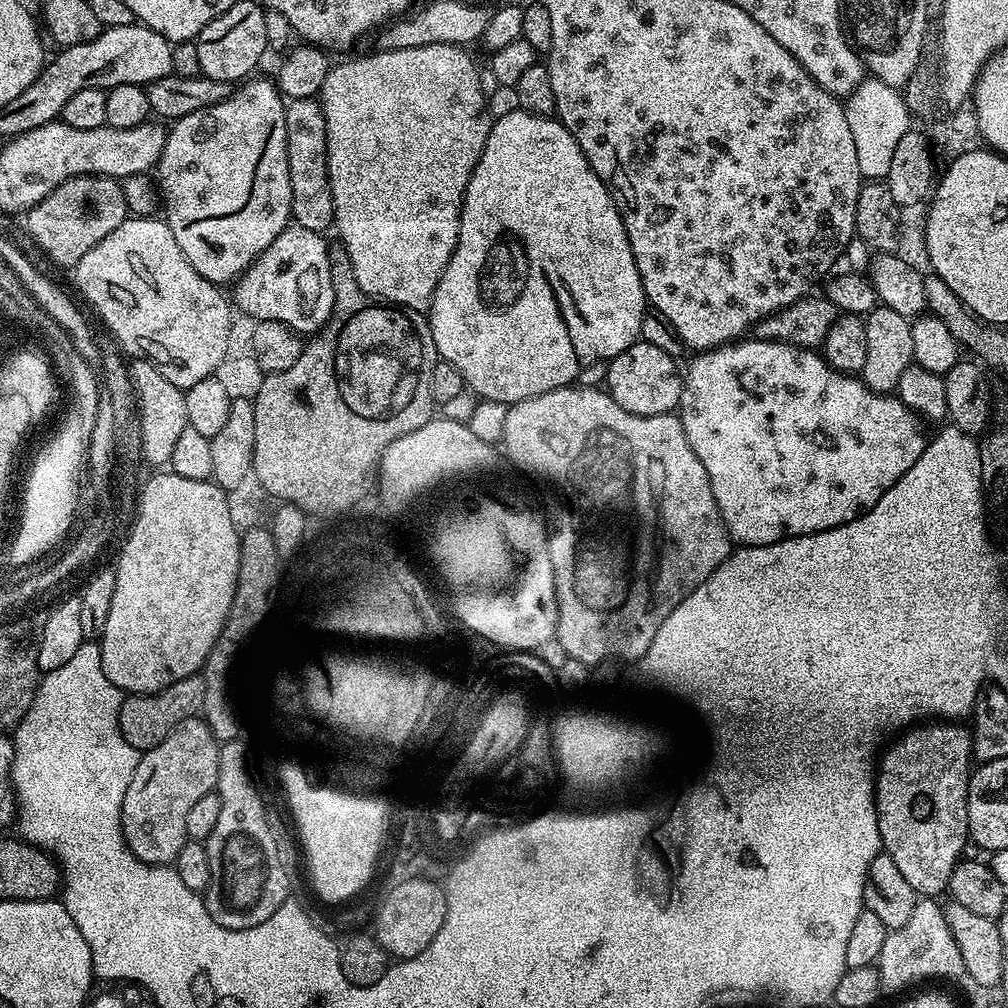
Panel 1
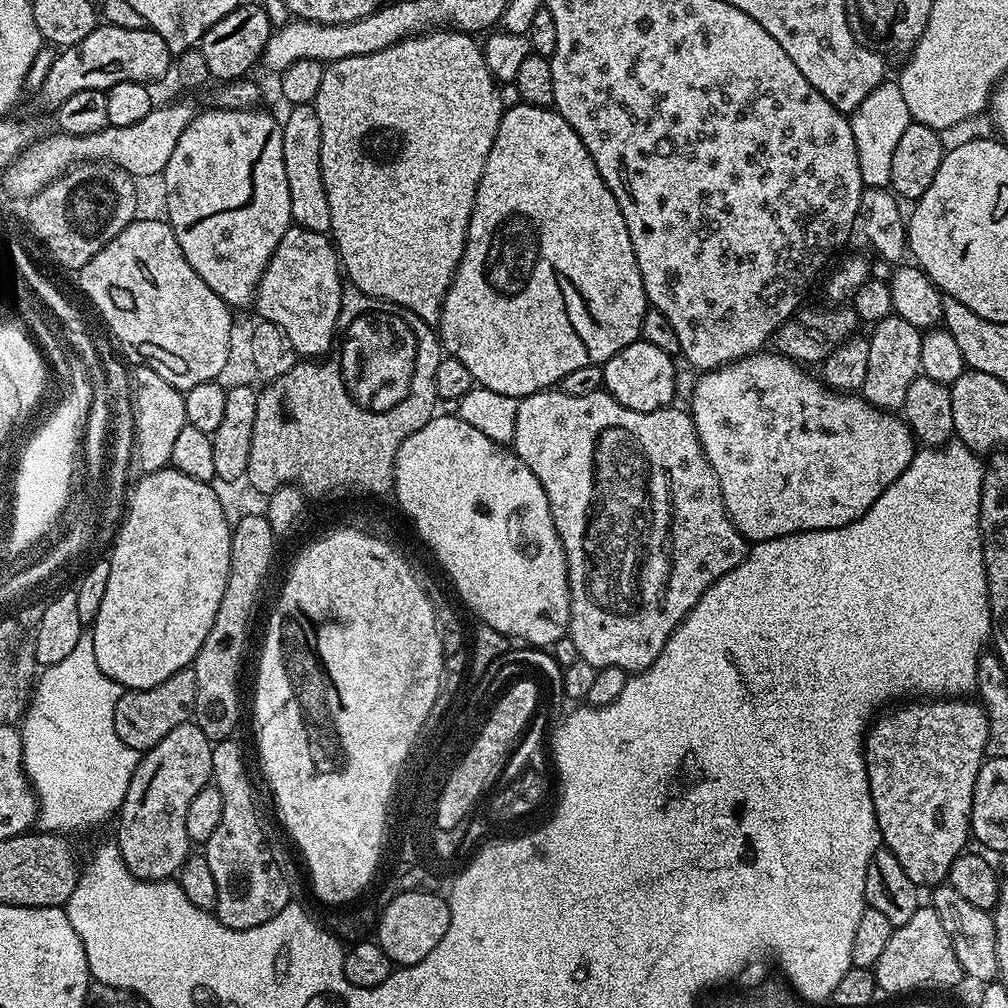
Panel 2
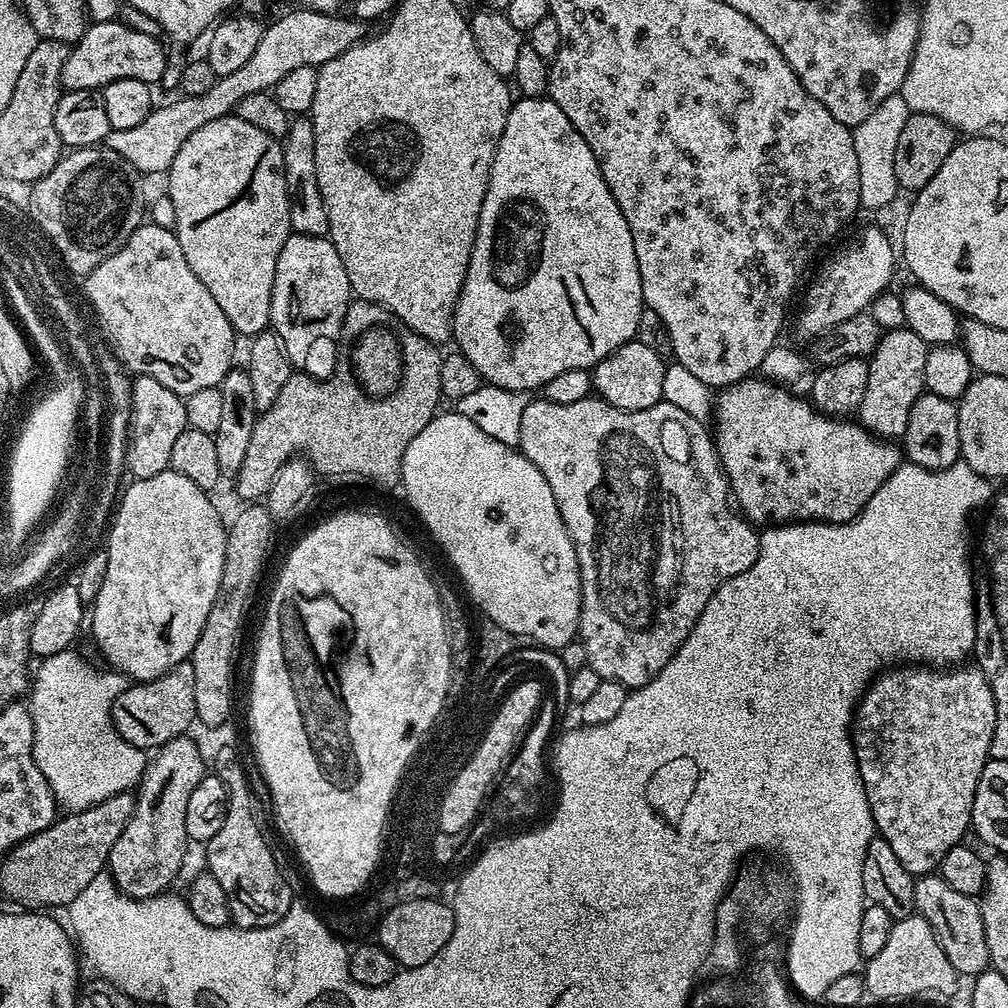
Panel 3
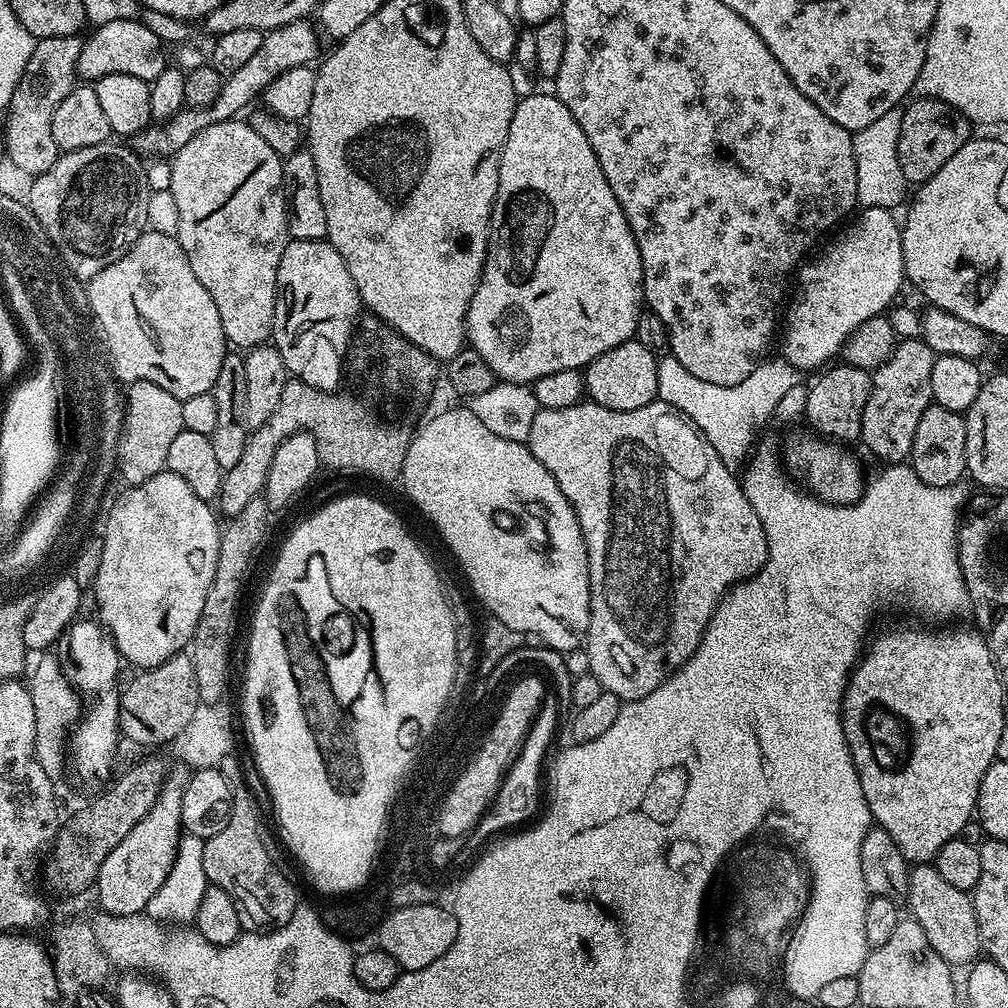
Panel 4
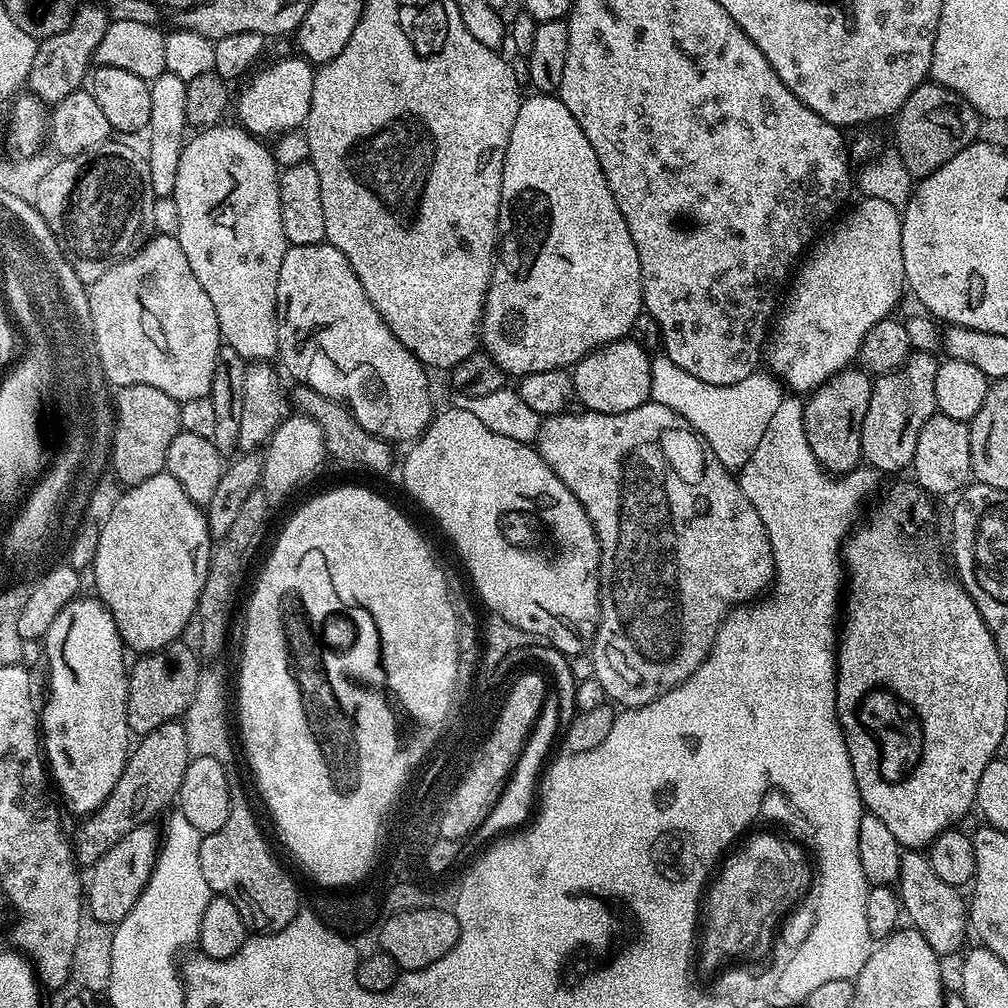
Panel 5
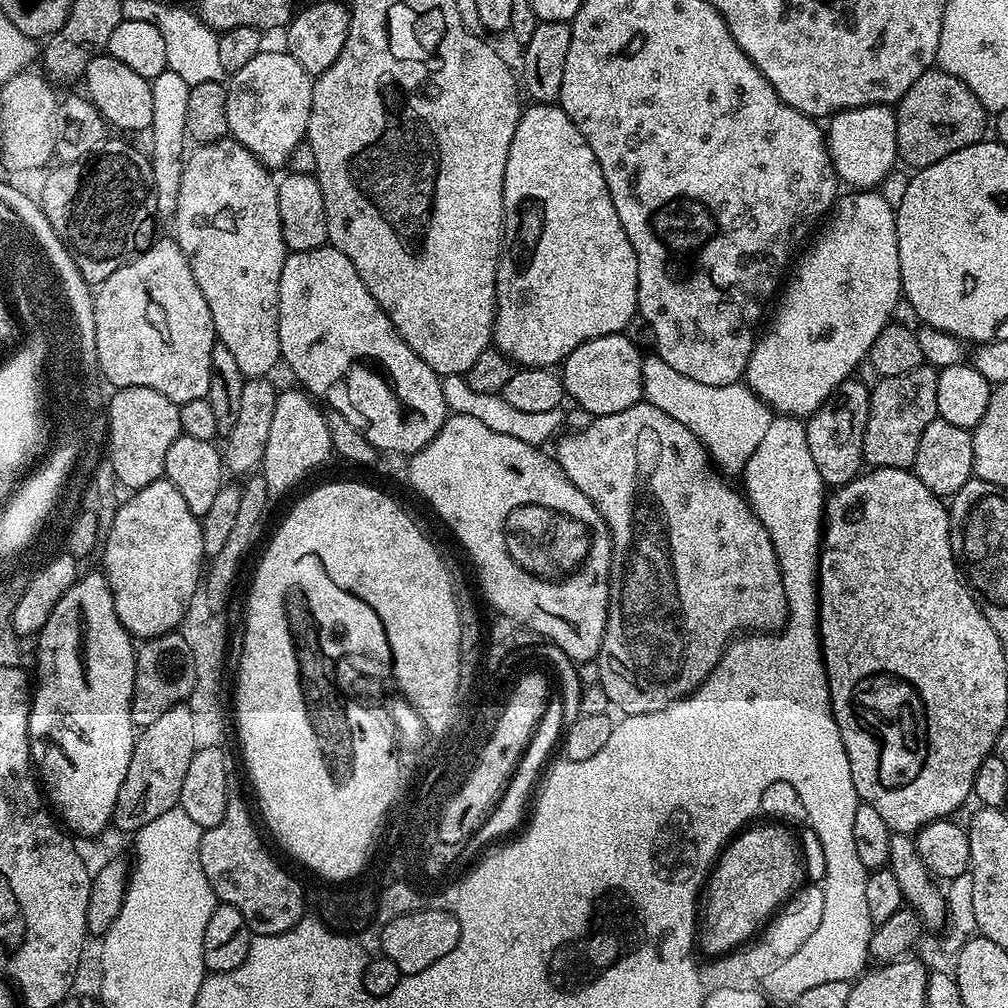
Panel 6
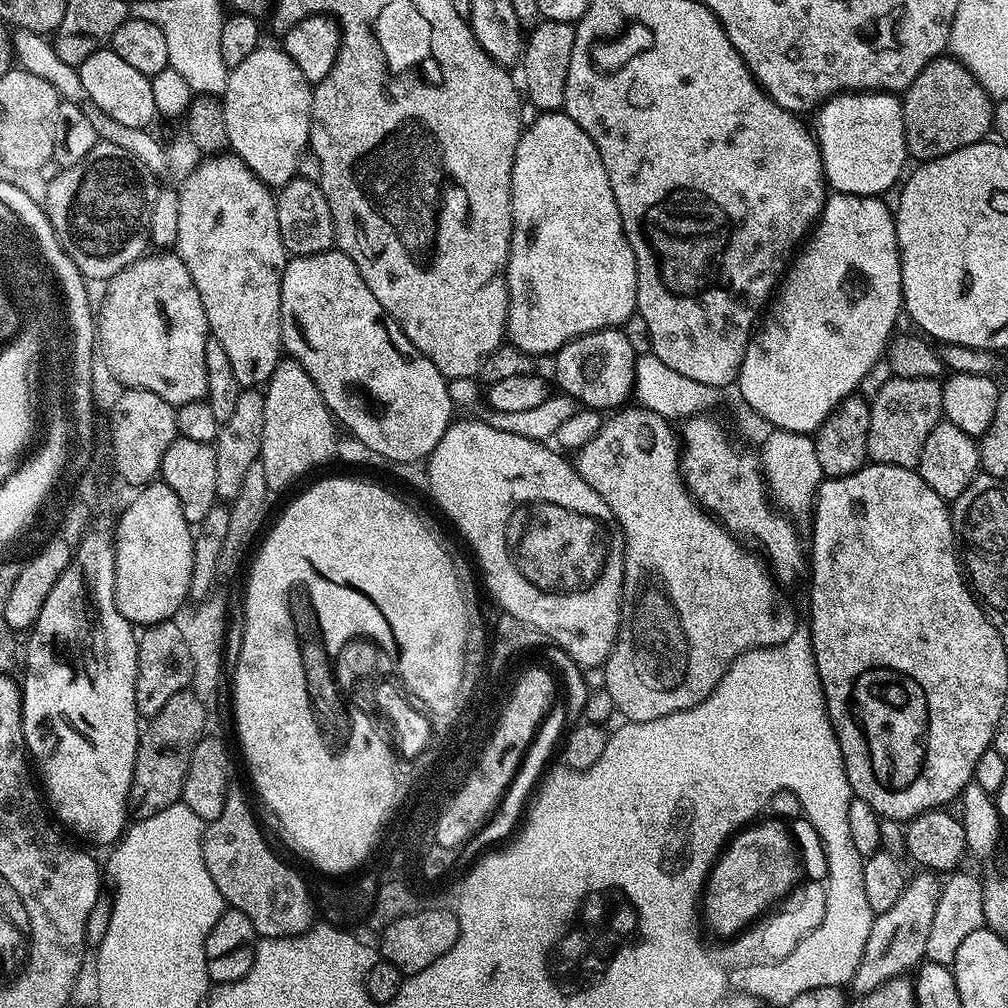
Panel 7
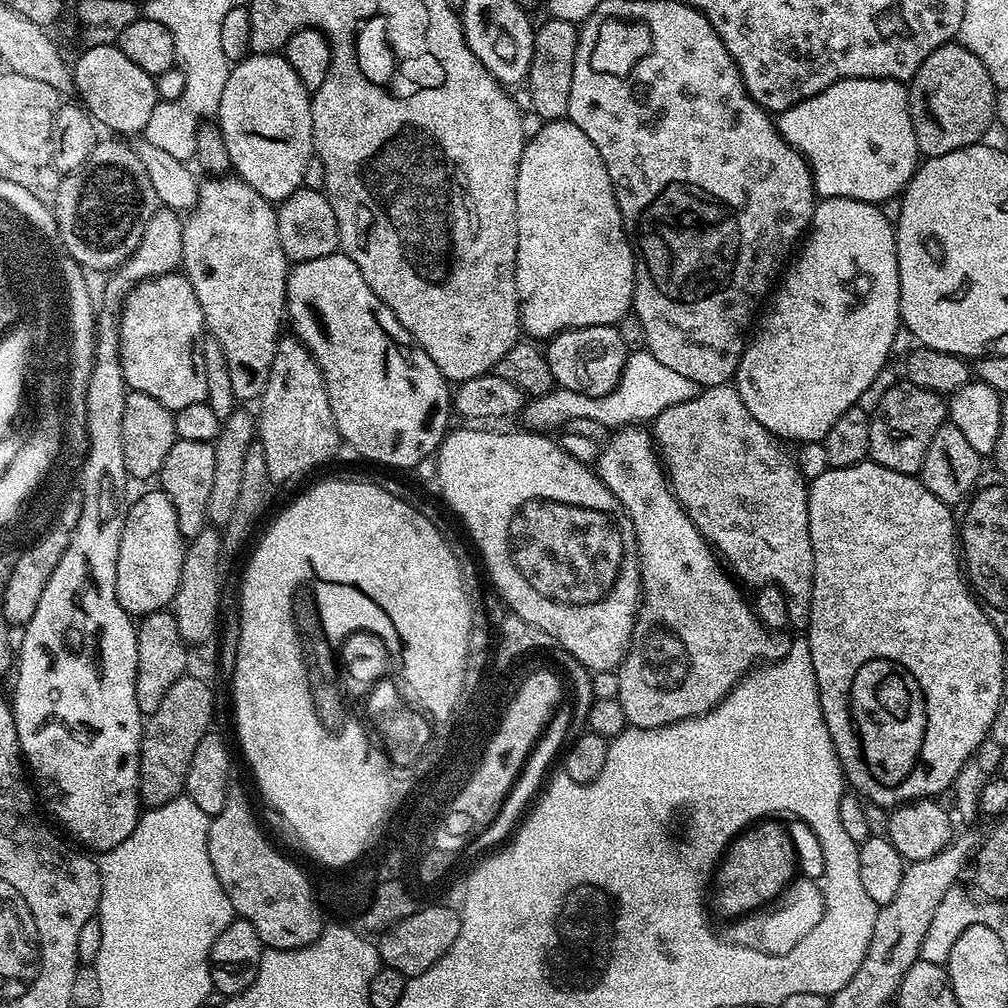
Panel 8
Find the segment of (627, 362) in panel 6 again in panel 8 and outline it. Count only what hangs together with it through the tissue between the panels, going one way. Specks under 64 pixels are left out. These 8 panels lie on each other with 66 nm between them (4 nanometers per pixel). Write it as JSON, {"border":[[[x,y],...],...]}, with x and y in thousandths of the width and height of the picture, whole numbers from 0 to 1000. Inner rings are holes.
{"border":[[[605,321],[566,325],[555,329],[542,341],[549,378],[557,385],[573,387],[573,391],[582,393],[596,393],[609,387],[619,361],[623,358],[623,350],[623,345],[617,339],[617,331],[613,331],[611,324]]]}

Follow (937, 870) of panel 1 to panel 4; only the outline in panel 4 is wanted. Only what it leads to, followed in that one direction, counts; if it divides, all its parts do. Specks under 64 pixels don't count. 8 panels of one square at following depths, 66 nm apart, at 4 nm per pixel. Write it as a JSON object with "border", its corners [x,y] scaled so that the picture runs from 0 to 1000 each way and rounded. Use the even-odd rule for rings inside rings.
{"border":[[[885,623],[860,640],[859,646],[845,664],[845,670],[841,672],[841,679],[837,682],[833,711],[849,767],[855,776],[855,788],[863,800],[866,814],[872,821],[879,823],[879,827],[883,827],[887,835],[891,835],[891,843],[895,843],[895,847],[906,858],[928,854],[931,843],[935,843],[938,835],[949,832],[955,826],[952,824],[959,819],[960,813],[965,813],[972,777],[980,761],[988,754],[990,732],[994,732],[994,720],[998,716],[996,710],[998,684],[992,676],[988,654],[982,649],[971,626],[961,623],[940,623],[938,627],[924,627],[921,623]]]}

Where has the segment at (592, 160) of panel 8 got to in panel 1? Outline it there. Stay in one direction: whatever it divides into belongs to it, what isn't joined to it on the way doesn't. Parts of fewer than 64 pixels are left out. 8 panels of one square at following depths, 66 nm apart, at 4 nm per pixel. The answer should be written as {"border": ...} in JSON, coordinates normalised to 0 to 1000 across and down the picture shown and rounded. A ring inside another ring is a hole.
{"border":[[[519,109],[511,110],[504,111],[501,115],[493,114],[488,120],[482,145],[466,173],[466,181],[460,189],[452,247],[431,288],[423,311],[434,354],[446,359],[446,363],[450,363],[450,367],[458,371],[461,382],[467,388],[469,385],[473,389],[471,392],[475,396],[498,399],[501,403],[513,401],[522,395],[537,393],[551,385],[563,385],[574,374],[577,366],[585,363],[585,359],[602,359],[607,354],[617,351],[617,347],[635,337],[635,324],[641,309],[641,295],[635,269],[629,260],[623,229],[617,220],[615,209],[611,207],[607,191],[603,189],[597,177],[593,177],[581,153],[577,153],[573,141],[555,118],[526,113]]]}

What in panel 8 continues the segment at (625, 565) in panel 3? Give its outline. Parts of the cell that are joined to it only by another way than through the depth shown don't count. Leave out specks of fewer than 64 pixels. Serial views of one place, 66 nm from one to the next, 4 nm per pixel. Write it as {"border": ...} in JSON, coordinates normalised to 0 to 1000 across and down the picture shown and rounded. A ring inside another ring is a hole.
{"border":[[[624,423],[606,430],[607,433],[603,438],[597,440],[594,445],[589,459],[589,467],[594,472],[595,477],[605,486],[605,490],[609,490],[609,494],[613,494],[613,498],[619,504],[620,510],[623,512],[624,518],[627,520],[627,531],[629,533],[629,552],[635,555],[635,568],[633,574],[637,584],[637,594],[635,602],[631,608],[631,620],[627,623],[627,636],[623,642],[623,647],[619,651],[618,657],[615,658],[611,667],[613,673],[613,693],[617,704],[621,708],[624,719],[628,722],[660,722],[674,714],[684,714],[689,710],[695,710],[716,697],[722,690],[722,686],[731,679],[734,674],[745,667],[755,657],[765,657],[768,655],[777,655],[778,650],[784,645],[786,635],[778,632],[776,628],[770,627],[765,631],[761,627],[763,624],[754,616],[751,608],[748,606],[747,600],[738,596],[738,591],[734,588],[734,583],[729,579],[731,576],[720,566],[719,561],[712,555],[711,549],[705,540],[699,536],[698,531],[694,529],[688,522],[688,518],[681,510],[678,502],[671,497],[671,492],[667,488],[667,484],[663,481],[663,474],[659,466],[659,461],[653,451],[652,445],[649,443],[646,428],[639,423]]]}

